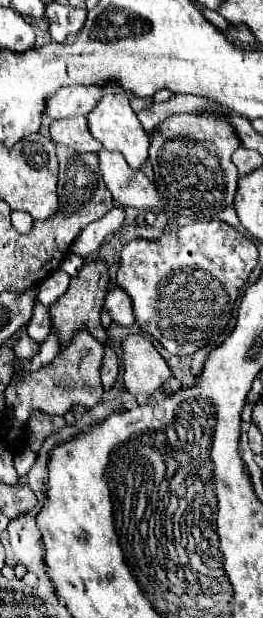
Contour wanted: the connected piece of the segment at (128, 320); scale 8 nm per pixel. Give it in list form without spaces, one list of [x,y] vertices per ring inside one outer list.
[[[113,288],[107,298],[105,298],[105,304],[103,304],[111,318],[121,324],[121,326],[133,326],[135,324],[135,314],[133,314],[133,302],[129,298],[129,294],[123,290],[123,288]]]

